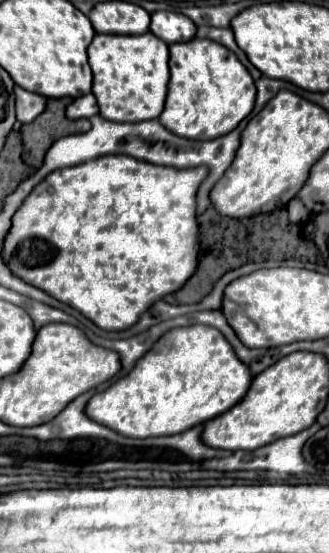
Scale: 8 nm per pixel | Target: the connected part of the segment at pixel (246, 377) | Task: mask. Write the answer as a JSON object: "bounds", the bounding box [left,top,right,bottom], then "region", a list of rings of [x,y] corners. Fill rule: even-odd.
{"bounds":[87,325,253,437],"region":[[[207,325],[167,331],[133,371],[87,403],[93,421],[127,437],[165,437],[203,425],[229,411],[249,391],[253,373],[235,355],[221,331]]]}

